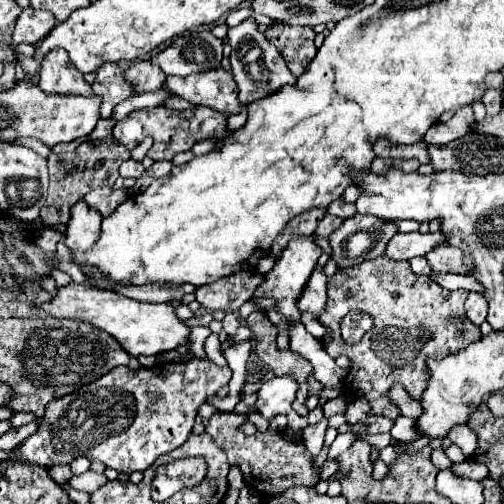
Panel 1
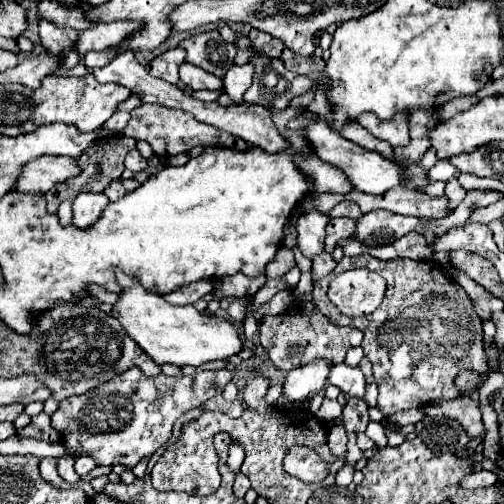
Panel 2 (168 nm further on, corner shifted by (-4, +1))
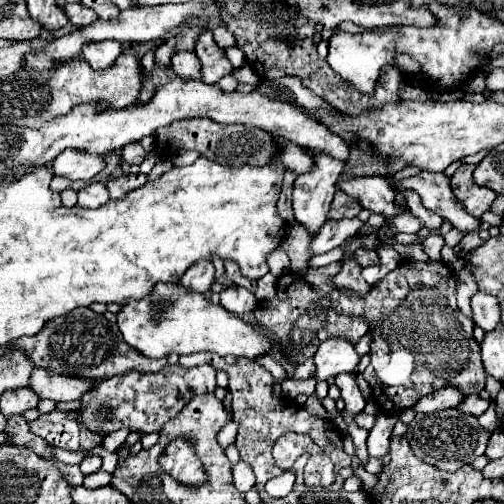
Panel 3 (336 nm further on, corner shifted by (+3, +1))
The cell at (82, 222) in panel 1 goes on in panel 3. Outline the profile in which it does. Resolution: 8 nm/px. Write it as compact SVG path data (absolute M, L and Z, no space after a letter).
M91 183L79 191L79 207L103 207L109 201L109 191L103 183Z

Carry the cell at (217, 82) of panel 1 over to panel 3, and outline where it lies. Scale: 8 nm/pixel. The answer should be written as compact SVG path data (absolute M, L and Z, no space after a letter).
M181 51L171 57L171 69L183 79L201 79L201 65L197 55L191 51Z

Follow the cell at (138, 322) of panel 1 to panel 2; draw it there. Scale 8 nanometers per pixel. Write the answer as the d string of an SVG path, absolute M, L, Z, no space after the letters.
M118 273L118 301L112 305L112 317L120 321L124 331L140 345L144 353L152 357L154 363L172 363L172 365L202 365L214 359L228 359L242 349L238 339L238 329L220 317L206 317L202 311L196 311L192 305L176 307L166 303L160 295L144 291L142 285L134 283L126 273Z

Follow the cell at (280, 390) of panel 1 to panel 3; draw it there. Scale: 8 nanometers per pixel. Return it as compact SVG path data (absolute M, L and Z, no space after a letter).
M347 337L327 339L315 353L315 379L321 381L339 373L353 373L353 369L359 365L359 359L361 355L355 351L355 343L351 343Z

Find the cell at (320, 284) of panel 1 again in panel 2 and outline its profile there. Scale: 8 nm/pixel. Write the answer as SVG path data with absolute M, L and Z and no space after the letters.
M320 253L312 259L312 281L320 281L320 277L326 277L334 271L336 267L336 261L332 259L330 253Z

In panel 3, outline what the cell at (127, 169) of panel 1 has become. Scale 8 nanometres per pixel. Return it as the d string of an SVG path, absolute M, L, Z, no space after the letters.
M139 141L129 143L129 145L125 145L125 149L123 149L123 161L129 163L129 165L141 165L145 157L147 157L147 153L145 153L145 149L141 147Z

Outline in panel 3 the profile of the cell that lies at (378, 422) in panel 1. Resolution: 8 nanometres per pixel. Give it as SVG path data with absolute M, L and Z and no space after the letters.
M445 387L445 389L433 391L433 393L429 393L427 397L423 397L423 399L415 405L415 411L419 411L419 413L431 413L431 411L447 409L447 407L457 407L465 397L467 397L467 395L463 395L459 389L455 389L455 387Z

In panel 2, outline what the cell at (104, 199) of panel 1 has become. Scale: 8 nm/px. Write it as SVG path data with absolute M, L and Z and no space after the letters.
M116 179L116 181L112 181L112 183L108 185L108 189L104 189L104 195L106 195L110 201L118 201L118 199L124 197L126 193L134 191L138 185L140 185L140 183L134 181L134 179L128 179L128 181Z

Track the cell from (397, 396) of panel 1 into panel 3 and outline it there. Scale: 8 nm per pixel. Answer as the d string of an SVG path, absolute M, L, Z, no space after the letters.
M469 395L469 399L465 399L465 401L459 405L459 409L461 409L461 411L471 413L471 415L475 415L475 417L483 415L487 407L489 407L489 401L485 401L485 399L477 397L477 395Z

